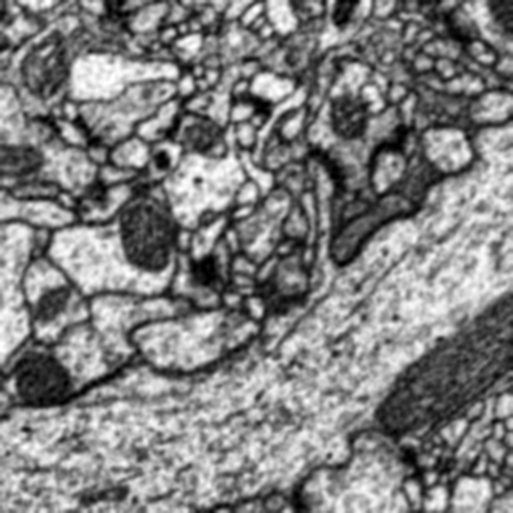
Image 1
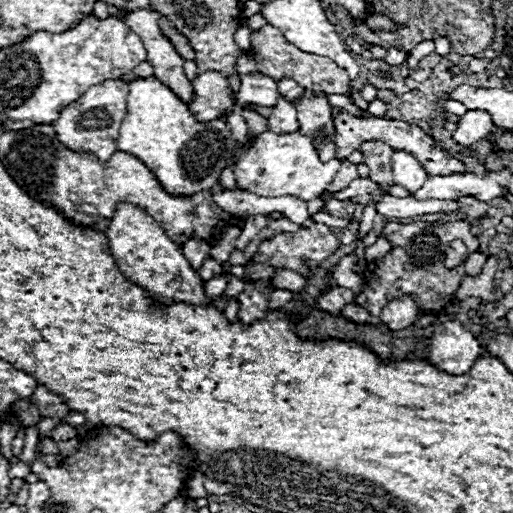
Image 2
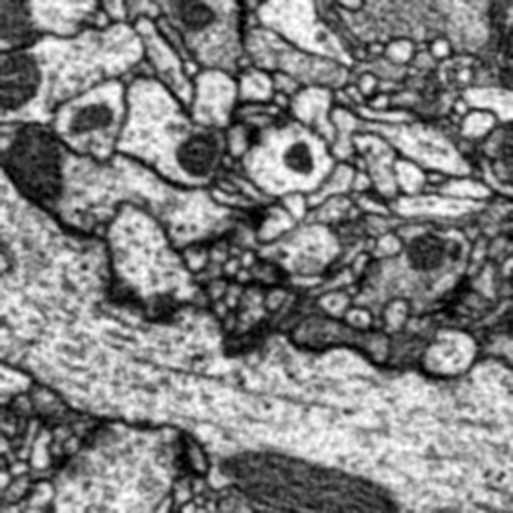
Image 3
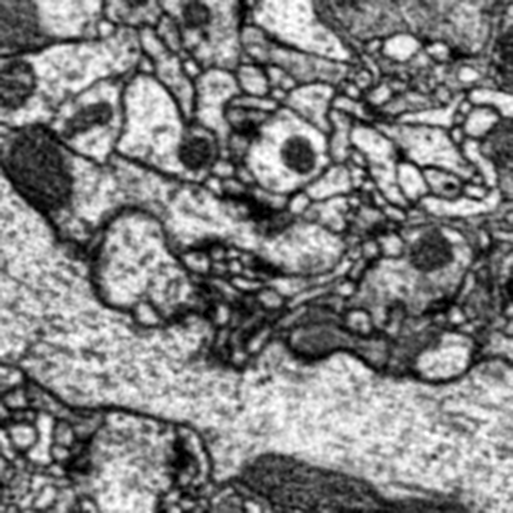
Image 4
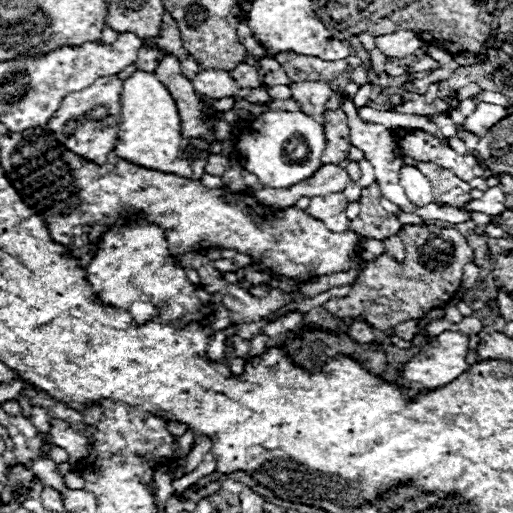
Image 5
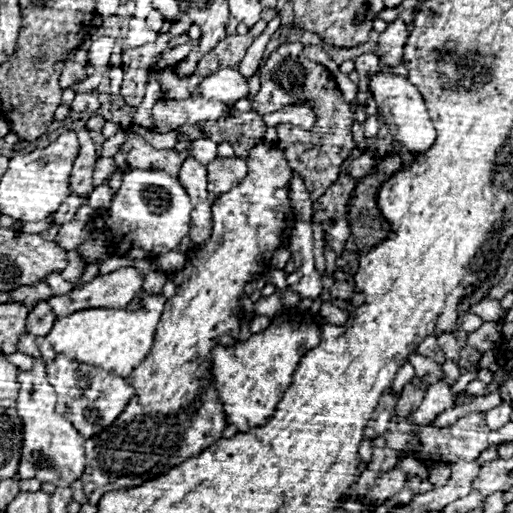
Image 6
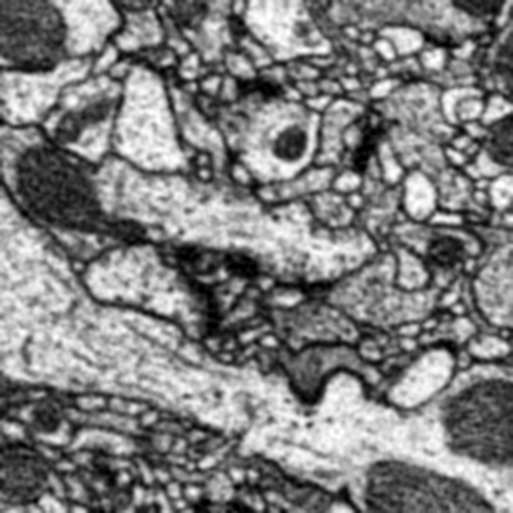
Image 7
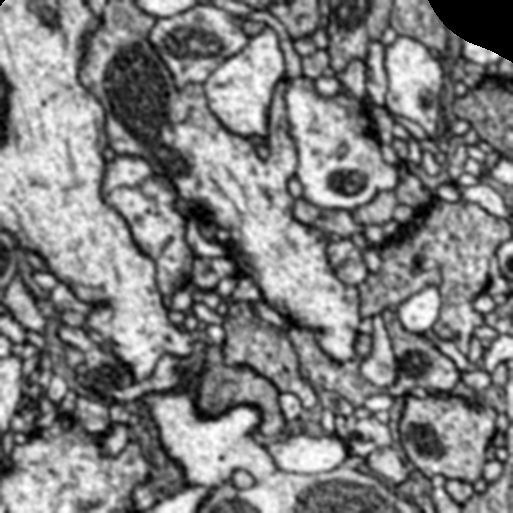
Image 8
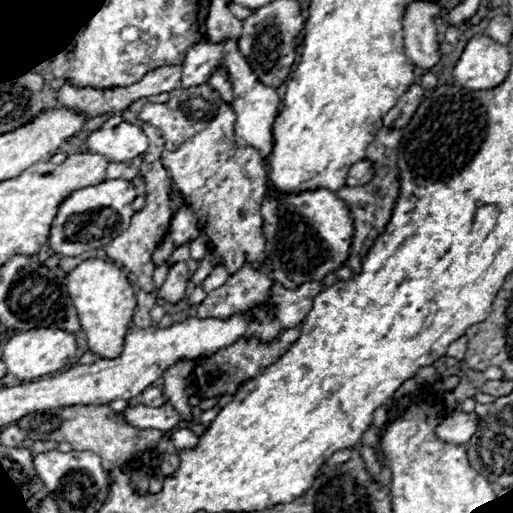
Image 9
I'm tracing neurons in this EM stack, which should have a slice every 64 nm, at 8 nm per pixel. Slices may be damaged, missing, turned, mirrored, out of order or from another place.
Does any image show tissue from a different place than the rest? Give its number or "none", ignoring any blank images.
9

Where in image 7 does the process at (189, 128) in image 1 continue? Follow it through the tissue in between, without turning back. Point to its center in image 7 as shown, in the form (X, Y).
(309, 88)

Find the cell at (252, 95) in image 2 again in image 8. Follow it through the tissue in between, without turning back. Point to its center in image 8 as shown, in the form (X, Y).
(354, 76)

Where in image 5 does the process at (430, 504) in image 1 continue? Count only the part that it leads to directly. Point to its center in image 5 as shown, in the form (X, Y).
(174, 509)

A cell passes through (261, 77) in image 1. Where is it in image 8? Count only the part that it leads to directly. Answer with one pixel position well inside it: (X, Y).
(419, 313)

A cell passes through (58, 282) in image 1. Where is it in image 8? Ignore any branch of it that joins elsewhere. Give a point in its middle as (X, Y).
(173, 40)

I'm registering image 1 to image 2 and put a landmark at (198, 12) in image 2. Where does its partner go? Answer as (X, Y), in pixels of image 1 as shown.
(26, 157)

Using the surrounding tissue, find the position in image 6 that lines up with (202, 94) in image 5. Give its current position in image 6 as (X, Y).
(86, 278)

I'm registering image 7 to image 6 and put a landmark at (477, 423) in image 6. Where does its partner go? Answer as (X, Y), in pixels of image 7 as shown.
(137, 506)

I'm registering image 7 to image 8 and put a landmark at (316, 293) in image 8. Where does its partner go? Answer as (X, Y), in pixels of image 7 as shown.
(326, 251)

